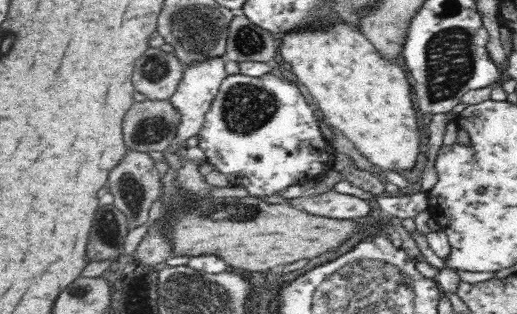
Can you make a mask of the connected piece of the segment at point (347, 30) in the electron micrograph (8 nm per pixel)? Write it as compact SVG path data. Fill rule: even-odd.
M338 21L327 29L294 31L292 34L279 36L279 52L283 61L290 64L292 72L310 92L314 103L318 105L327 122L340 131L360 154L384 172L410 170L416 166L422 144L422 130L418 124L418 108L414 106L412 86L406 66L402 68L396 60L384 58L384 55L369 42L361 31Z

